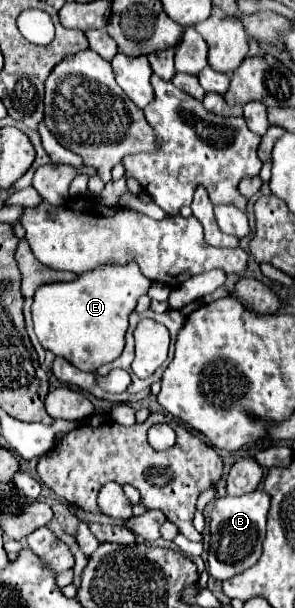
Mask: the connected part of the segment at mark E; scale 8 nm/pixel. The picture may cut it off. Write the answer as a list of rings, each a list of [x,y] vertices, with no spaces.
[[[134,263],[102,265],[70,283],[42,285],[32,303],[34,331],[44,349],[64,357],[80,371],[96,373],[100,365],[114,361],[122,353],[128,315],[134,311],[138,297],[148,293],[150,285]]]

